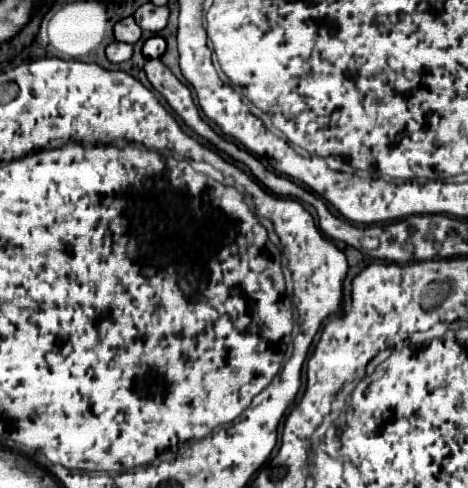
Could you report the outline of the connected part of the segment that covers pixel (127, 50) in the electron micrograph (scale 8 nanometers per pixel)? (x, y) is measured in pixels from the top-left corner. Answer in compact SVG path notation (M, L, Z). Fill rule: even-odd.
M115 41L115 43L111 43L111 45L107 47L107 59L109 59L111 63L123 63L123 61L131 59L131 55L133 55L133 47L131 47L129 43L119 43L119 41Z

